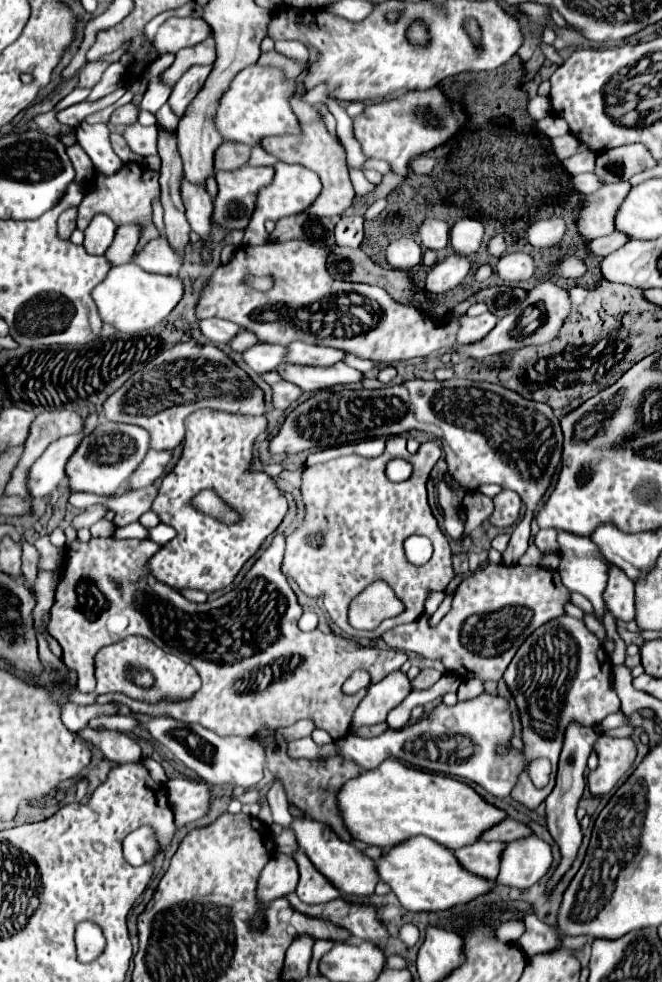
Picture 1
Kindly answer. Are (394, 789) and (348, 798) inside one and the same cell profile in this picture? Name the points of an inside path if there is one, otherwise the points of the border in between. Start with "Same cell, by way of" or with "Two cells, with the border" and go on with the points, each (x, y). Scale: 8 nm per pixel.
Same cell, by way of (392, 796)

